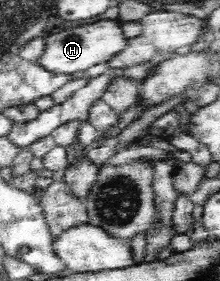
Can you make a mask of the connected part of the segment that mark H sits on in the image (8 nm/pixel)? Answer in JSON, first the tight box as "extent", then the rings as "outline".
{"extent":[34,20,127,75],"outline":[[[98,20],[92,24],[61,30],[46,37],[43,53],[34,61],[41,69],[53,75],[73,75],[93,65],[106,62],[119,53],[127,43],[119,20]]]}

